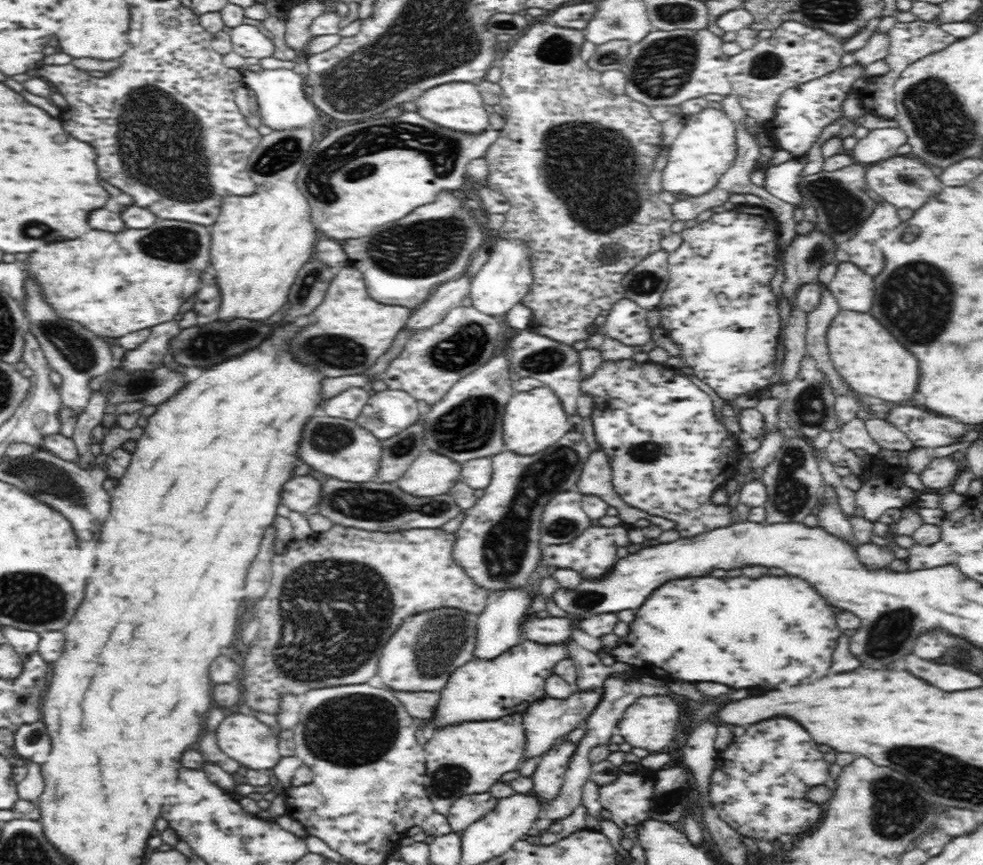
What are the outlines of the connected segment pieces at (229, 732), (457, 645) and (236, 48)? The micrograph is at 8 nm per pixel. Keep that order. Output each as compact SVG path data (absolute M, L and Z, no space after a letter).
M233 712L219 724L215 731L217 743L231 759L238 761L241 766L252 770L266 770L274 768L280 762L278 752L278 735L274 728L262 723L256 717Z
M442 608L426 614L416 614L388 639L378 660L376 674L384 688L392 692L439 692L453 670L472 660L476 644L476 615L462 610Z
M240 24L228 32L233 44L233 51L247 60L258 60L274 56L272 39L265 36L256 25Z

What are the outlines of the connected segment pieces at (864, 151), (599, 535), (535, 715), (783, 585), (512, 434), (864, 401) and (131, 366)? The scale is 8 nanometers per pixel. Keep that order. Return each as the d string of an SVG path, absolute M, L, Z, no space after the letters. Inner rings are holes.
M876 128L860 140L850 151L857 163L868 166L892 158L897 149L907 144L907 136L900 128Z
M624 524L607 528L606 526L589 526L580 536L567 543L547 545L543 550L542 562L545 567L556 569L568 569L578 573L584 581L599 581L607 577L617 565L616 550L622 546L631 544L628 539L629 526Z
M603 688L592 690L579 690L572 692L566 698L544 697L533 702L522 714L523 725L526 733L526 746L524 758L540 757L554 744L556 738L568 734L577 727L583 727L584 722L593 713L593 710L603 699Z
M714 574L698 578L686 577L678 581L670 581L656 589L640 608L636 610L635 619L628 624L628 633L621 637L615 647L605 648L602 646L598 651L605 651L614 656L616 661L630 664L640 668L639 672L654 672L656 676L672 676L678 680L686 682L720 682L728 684L732 688L748 688L748 686L764 686L770 690L776 690L778 684L790 684L790 686L800 686L800 684L812 684L820 680L822 676L834 674L830 670L832 664L832 652L836 648L836 640L840 638L840 629L836 626L835 612L833 606L826 603L806 581L788 575L778 577L776 575L766 575L758 580L748 580L748 578L732 578L732 575Z
M538 387L530 392L514 391L502 416L504 451L512 451L520 456L532 456L558 442L564 434L571 431L571 426L558 398L548 387Z
M822 290L822 298L820 304L816 304L816 308L812 312L806 314L806 351L808 356L816 362L816 367L820 372L824 373L824 379L828 381L830 389L838 398L853 398L857 404L862 405L864 410L869 410L876 400L862 395L854 394L848 390L847 382L840 378L840 374L836 372L833 363L826 348L826 330L830 326L832 316L838 314L838 304L836 298L832 296L830 290Z
M176 320L172 322L164 322L164 324L158 324L158 326L152 326L150 328L148 340L132 350L132 352L125 352L122 362L117 362L117 365L126 369L126 371L134 370L153 370L157 367L162 367L163 357L169 350L169 342L172 338L175 338L181 330Z

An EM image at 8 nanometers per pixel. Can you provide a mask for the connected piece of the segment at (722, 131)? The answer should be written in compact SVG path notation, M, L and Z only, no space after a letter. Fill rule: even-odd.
M712 107L684 117L684 128L666 149L668 162L661 182L666 192L695 197L714 189L720 177L734 164L737 155L736 127L724 110Z

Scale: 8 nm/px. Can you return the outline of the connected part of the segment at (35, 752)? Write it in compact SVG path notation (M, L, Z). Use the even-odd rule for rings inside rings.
M42 720L20 726L14 733L13 747L24 760L44 764L49 759L50 738Z

